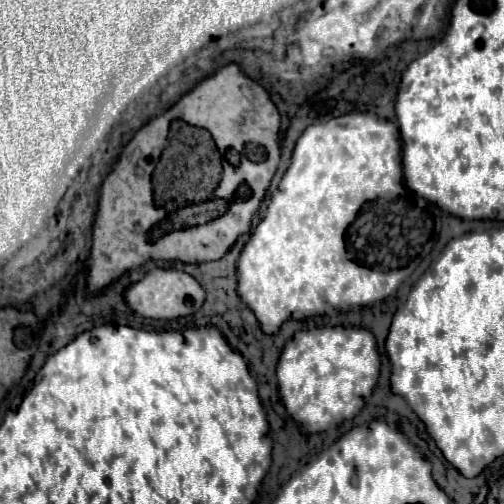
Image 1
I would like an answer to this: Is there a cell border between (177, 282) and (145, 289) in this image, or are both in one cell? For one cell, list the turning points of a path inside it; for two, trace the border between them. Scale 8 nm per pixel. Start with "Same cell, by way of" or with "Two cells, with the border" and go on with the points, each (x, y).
Same cell, by way of (160, 281)

